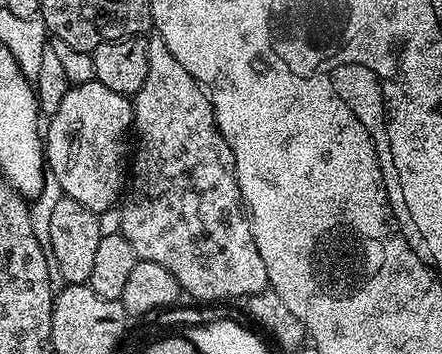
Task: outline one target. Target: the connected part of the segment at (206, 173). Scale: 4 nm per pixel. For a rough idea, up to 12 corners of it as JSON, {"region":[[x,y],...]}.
{"region":[[162,39],[120,234],[187,296],[267,290],[234,154]]}

